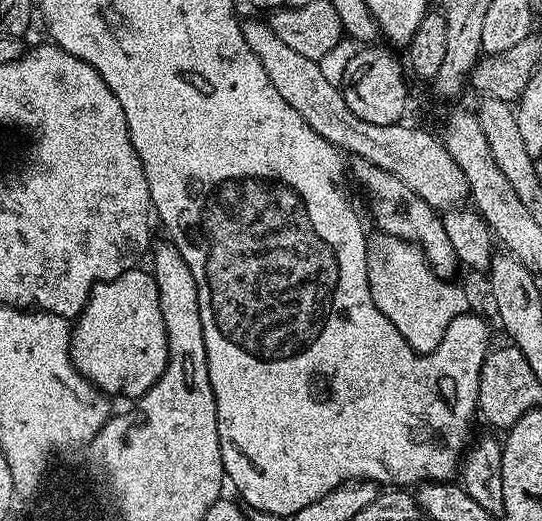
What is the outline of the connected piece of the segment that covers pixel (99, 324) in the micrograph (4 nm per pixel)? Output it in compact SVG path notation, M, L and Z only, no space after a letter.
M131 269L115 279L97 283L72 323L70 359L74 368L107 397L142 395L166 371L168 337L164 329L164 313L160 313L160 293L153 274L149 270L138 270Z

